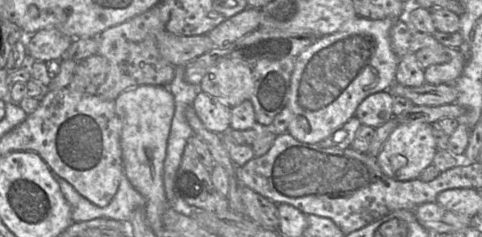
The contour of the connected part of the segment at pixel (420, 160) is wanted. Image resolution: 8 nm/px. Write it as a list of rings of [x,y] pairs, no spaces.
[[[405,122],[399,123],[391,132],[376,160],[386,176],[397,181],[409,181],[418,178],[420,173],[432,164],[436,152],[433,124]]]

